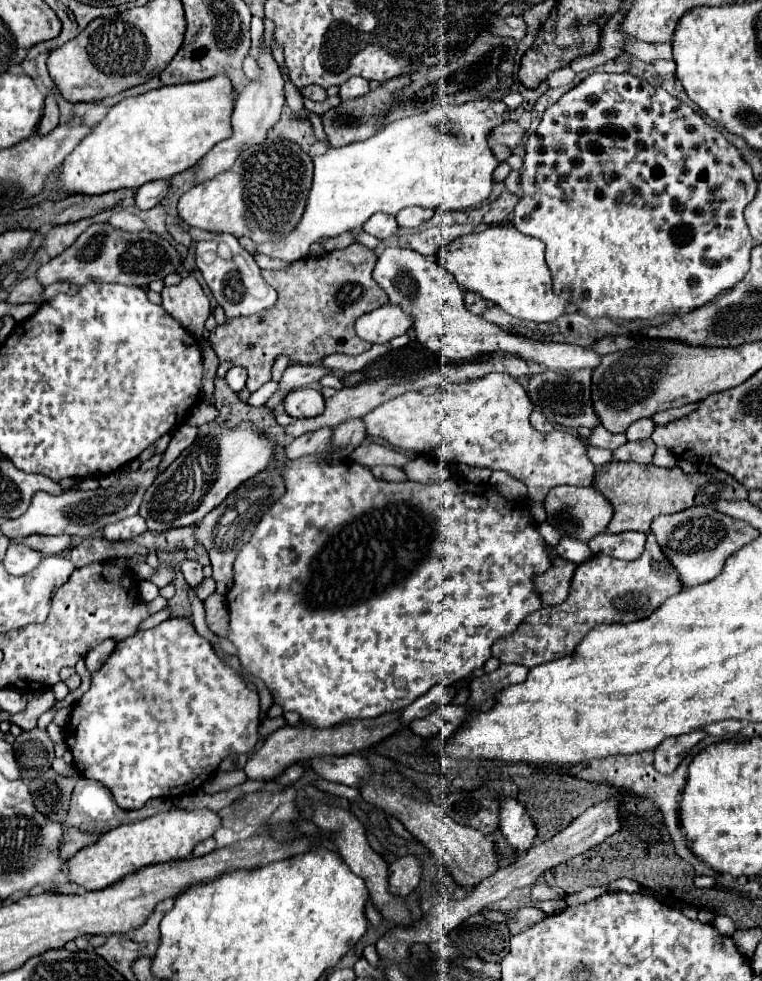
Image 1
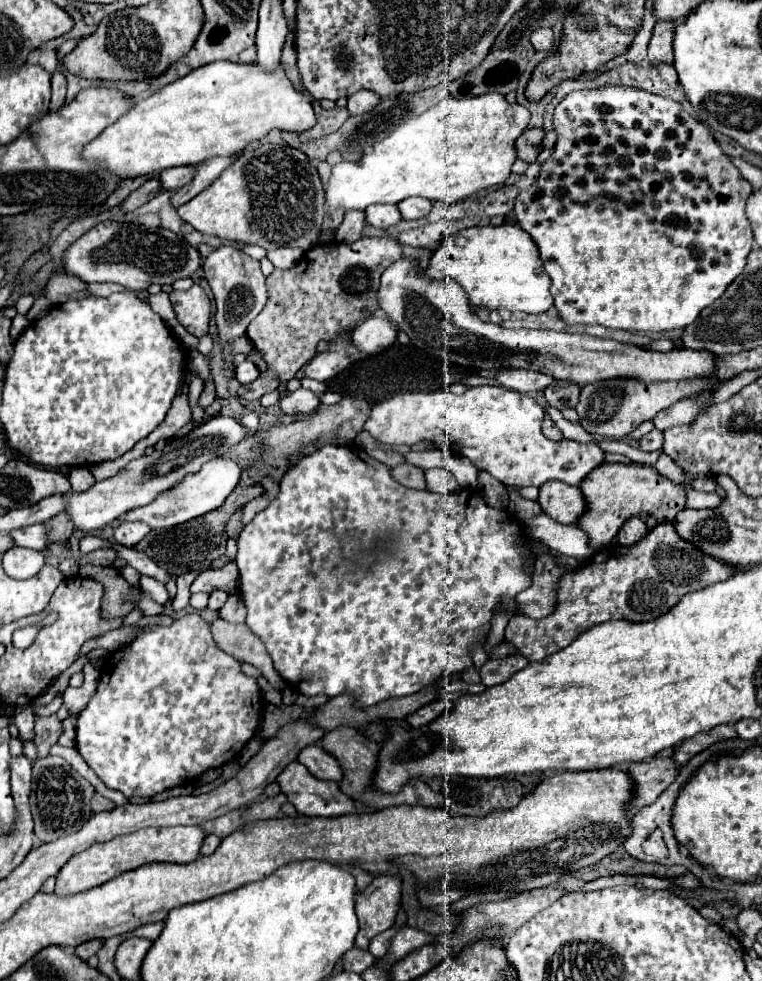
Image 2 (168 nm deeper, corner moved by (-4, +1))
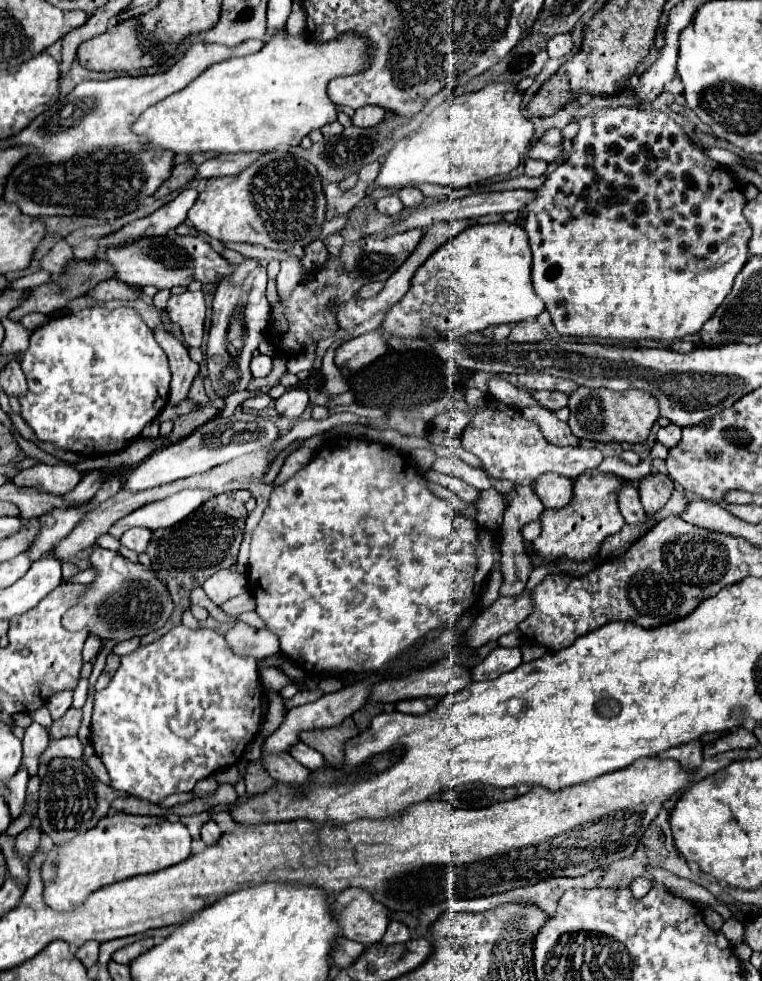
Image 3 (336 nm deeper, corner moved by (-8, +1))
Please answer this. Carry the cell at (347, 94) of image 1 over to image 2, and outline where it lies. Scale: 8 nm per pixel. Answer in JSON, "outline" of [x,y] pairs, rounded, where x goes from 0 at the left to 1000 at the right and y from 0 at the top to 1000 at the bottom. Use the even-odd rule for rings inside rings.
{"outline":[[[474,92],[471,96],[466,96],[466,98],[458,100],[455,112],[458,112],[461,118],[469,118],[469,116],[487,114],[495,106],[497,106],[497,98],[495,96],[487,96],[484,92]]]}

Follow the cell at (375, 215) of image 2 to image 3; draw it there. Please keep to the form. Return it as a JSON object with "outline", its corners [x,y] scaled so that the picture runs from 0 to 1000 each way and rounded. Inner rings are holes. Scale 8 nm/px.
{"outline":[[[513,198],[513,200],[505,200],[505,202],[495,204],[495,214],[505,220],[521,220],[529,214],[529,208],[524,206],[521,198]]]}

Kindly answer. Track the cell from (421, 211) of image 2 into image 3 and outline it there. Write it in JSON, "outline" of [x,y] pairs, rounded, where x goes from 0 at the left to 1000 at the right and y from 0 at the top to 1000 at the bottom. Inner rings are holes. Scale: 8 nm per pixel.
{"outline":[[[534,192],[534,194],[524,194],[524,204],[529,206],[529,210],[531,212],[547,212],[547,210],[552,210],[552,206],[555,206],[555,198],[552,198],[552,194],[547,194],[547,192]]]}

